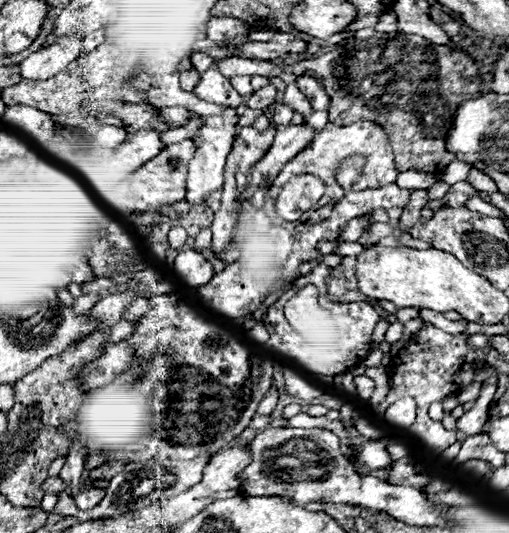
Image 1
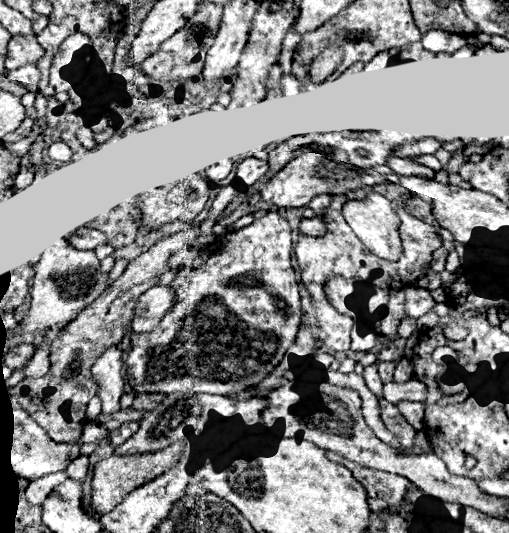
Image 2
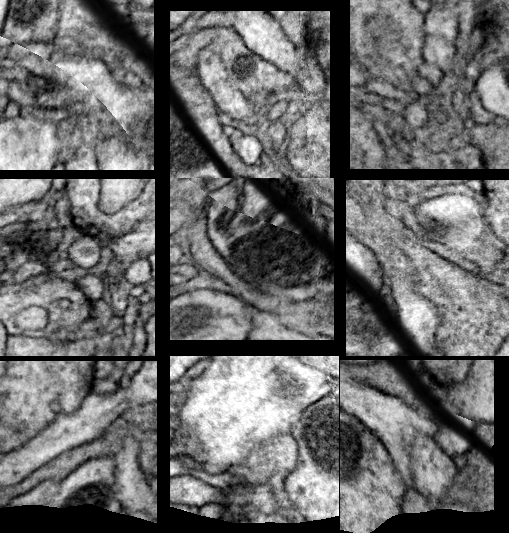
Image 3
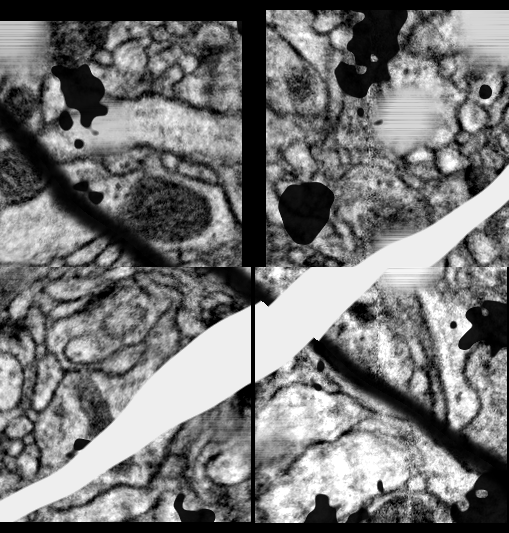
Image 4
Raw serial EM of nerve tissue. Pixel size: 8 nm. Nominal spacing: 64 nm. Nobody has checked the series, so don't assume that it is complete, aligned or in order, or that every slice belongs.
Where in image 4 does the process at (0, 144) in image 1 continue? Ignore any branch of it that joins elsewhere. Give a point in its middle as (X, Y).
(484, 78)

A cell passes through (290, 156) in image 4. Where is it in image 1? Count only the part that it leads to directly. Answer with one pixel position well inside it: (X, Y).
(207, 169)

